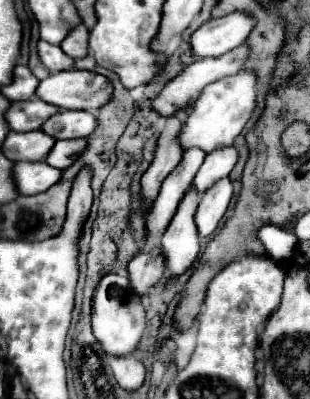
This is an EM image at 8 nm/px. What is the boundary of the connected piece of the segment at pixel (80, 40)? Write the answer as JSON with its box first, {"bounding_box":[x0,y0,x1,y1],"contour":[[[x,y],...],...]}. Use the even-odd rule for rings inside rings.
{"bounding_box":[60,26,88,60],"contour":[[[78,26],[76,30],[72,30],[60,44],[60,48],[74,60],[84,58],[88,54],[88,30],[86,26]]]}

